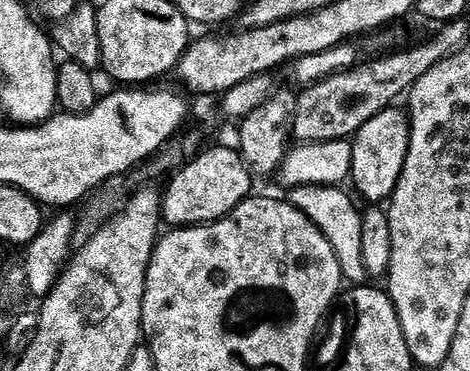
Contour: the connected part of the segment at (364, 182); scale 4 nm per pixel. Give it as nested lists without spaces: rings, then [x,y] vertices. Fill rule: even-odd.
[[[385,109],[378,112],[350,139],[353,148],[353,164],[351,165],[350,181],[355,182],[354,193],[364,198],[367,204],[383,204],[391,197],[391,193],[397,188],[397,180],[405,168],[405,156],[409,152],[409,140],[411,139],[411,119],[406,109]]]

